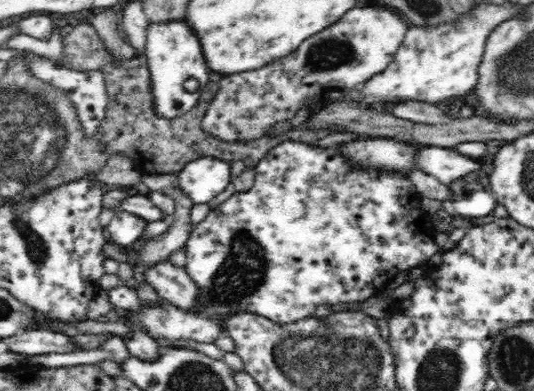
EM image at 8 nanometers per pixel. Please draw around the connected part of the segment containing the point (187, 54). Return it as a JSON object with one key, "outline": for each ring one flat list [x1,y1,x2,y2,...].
{"outline":[[169,20,169,22,153,22,146,30,145,52,150,70,150,84,153,90,154,111,165,119,173,119,191,110,200,98,200,94,189,94,183,88,183,82,194,77,199,80,202,89,213,77,213,74,201,56,201,48,197,48,197,40,185,32,184,20]]}

